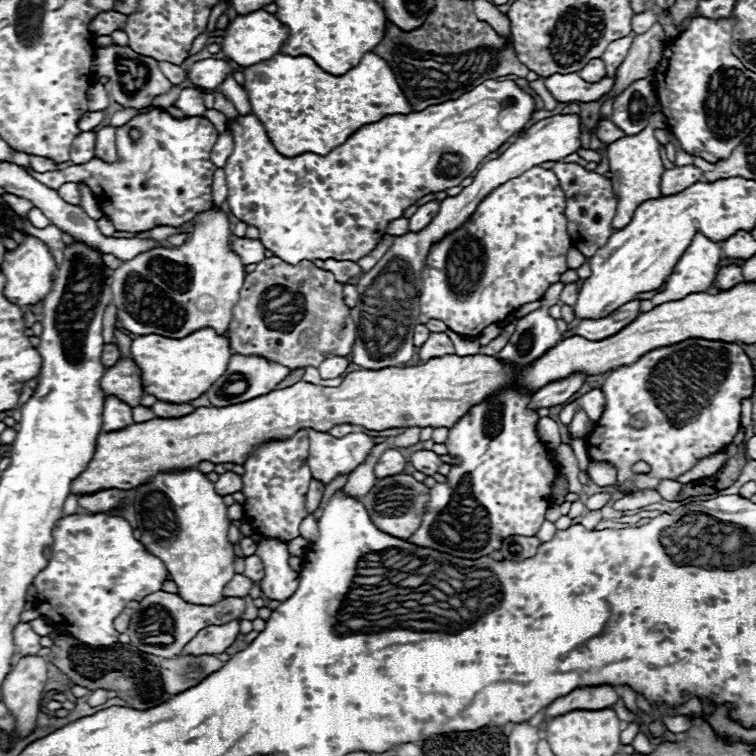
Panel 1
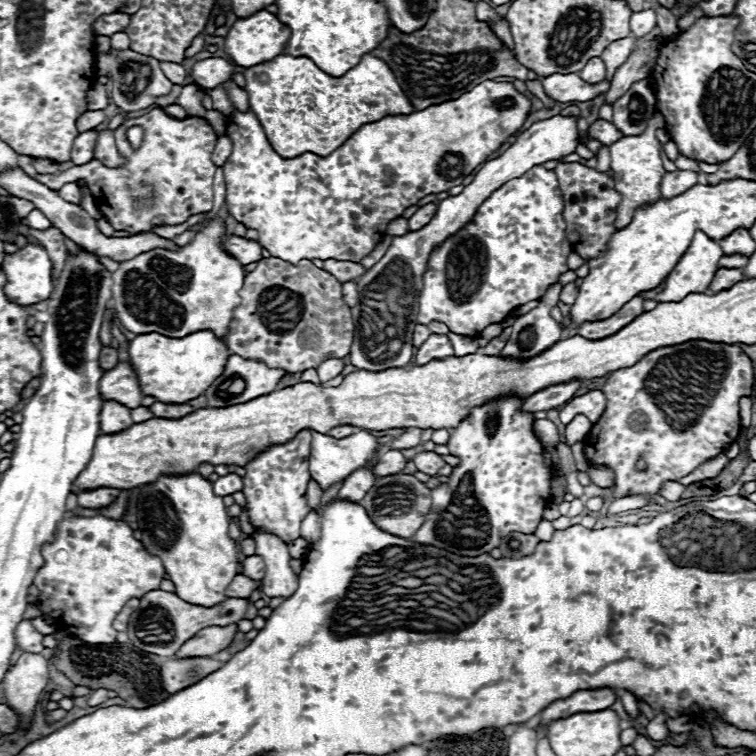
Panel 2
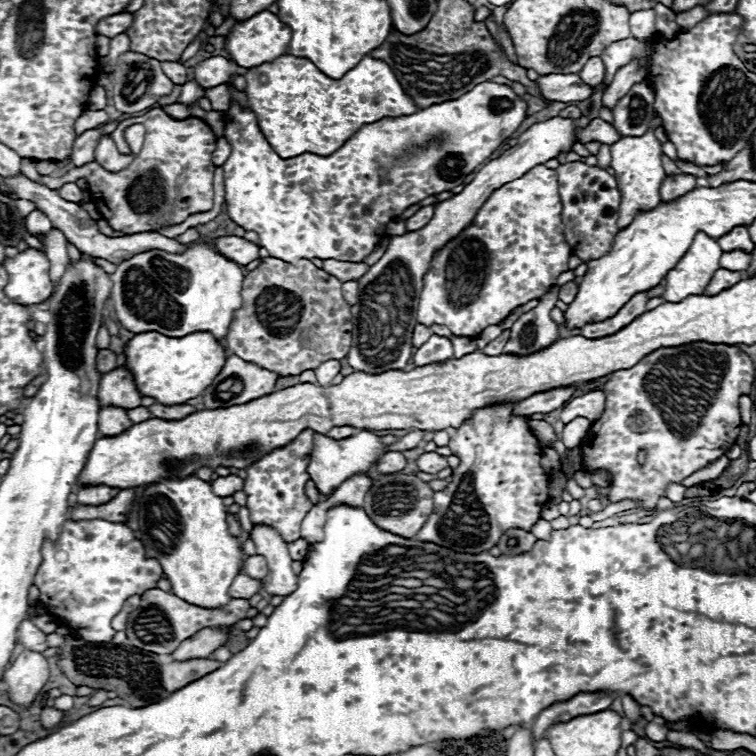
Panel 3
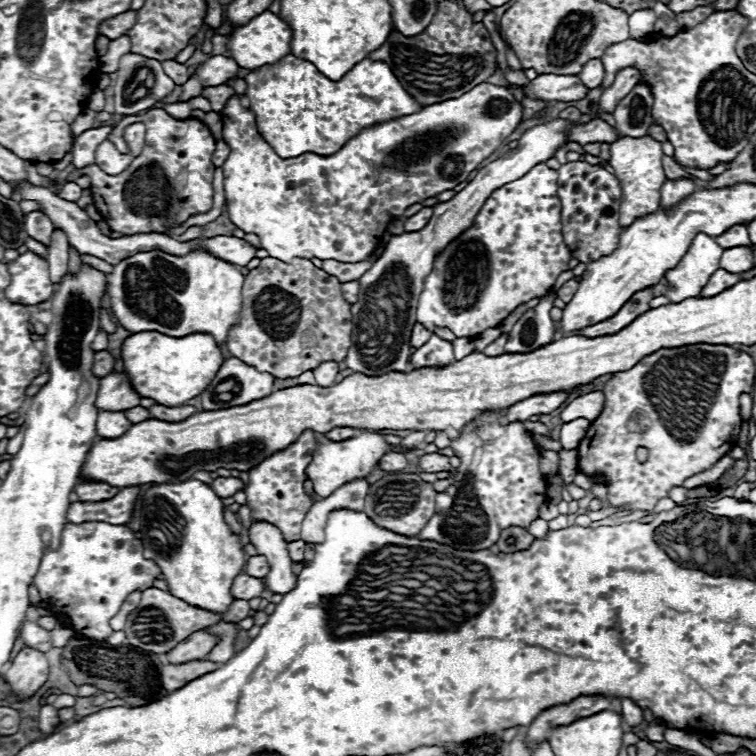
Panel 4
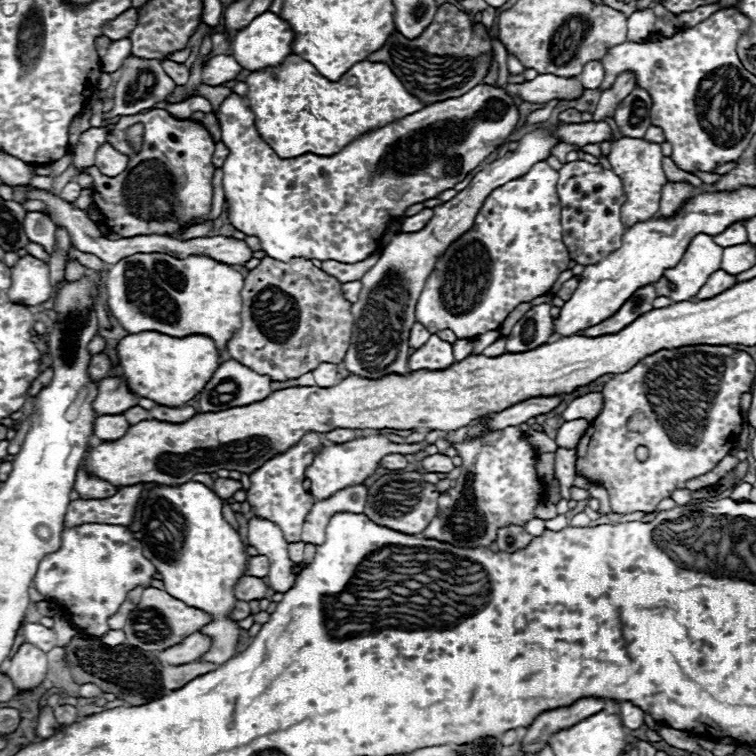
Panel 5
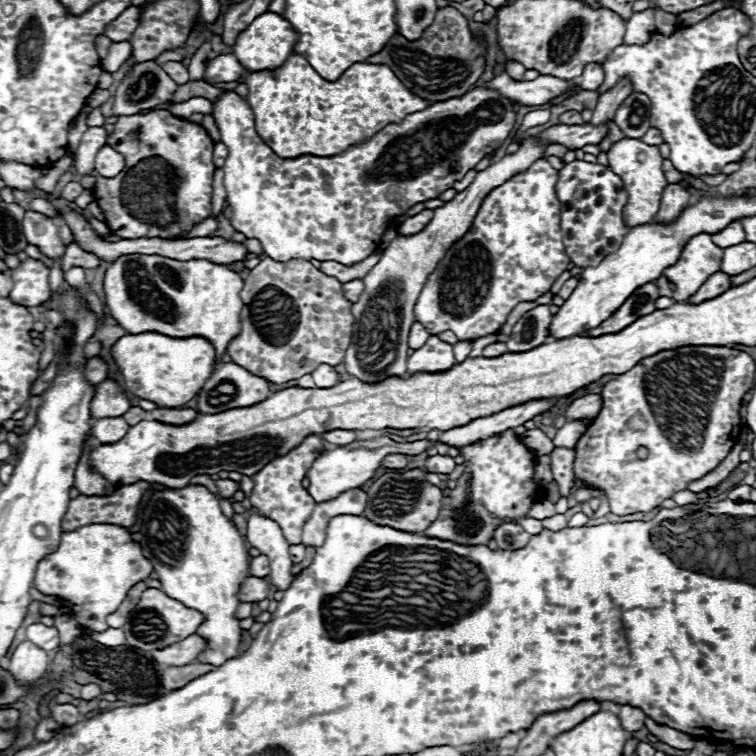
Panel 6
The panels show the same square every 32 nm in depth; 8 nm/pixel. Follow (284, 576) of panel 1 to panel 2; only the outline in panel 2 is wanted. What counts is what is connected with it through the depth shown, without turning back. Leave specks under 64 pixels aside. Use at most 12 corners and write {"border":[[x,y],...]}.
{"border":[[262,528],[252,532],[266,562],[262,592],[288,598],[298,586],[288,546]]}

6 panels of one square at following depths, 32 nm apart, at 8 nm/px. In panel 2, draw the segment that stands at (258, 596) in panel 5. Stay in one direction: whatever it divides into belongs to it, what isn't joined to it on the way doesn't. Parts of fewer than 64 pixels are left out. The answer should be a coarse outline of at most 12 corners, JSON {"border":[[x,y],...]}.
{"border":[[236,574],[226,594],[230,598],[250,598],[260,588],[258,580]]}

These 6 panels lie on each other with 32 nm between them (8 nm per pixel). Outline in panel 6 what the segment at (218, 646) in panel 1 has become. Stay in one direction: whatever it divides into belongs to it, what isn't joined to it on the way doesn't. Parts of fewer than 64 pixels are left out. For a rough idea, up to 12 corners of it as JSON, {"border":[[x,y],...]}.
{"border":[[192,634],[150,652],[158,664],[186,666],[204,650],[206,640]]}

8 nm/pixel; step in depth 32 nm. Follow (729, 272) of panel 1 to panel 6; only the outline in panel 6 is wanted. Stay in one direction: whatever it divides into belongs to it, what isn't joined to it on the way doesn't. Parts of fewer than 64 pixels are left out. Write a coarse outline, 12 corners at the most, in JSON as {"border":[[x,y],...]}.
{"border":[[712,274],[686,302],[700,304],[730,288],[730,276]]}

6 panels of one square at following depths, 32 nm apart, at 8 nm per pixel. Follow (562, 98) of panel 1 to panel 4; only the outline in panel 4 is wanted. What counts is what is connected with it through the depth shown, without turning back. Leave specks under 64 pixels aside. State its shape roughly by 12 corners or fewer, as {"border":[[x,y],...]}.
{"border":[[540,74],[520,88],[542,102],[580,100],[578,76]]}

